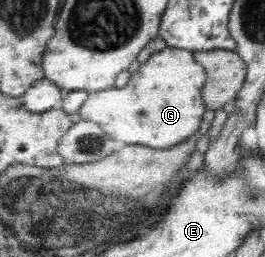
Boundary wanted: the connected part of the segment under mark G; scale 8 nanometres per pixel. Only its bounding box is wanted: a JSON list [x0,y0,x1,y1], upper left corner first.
[79,46,209,150]

